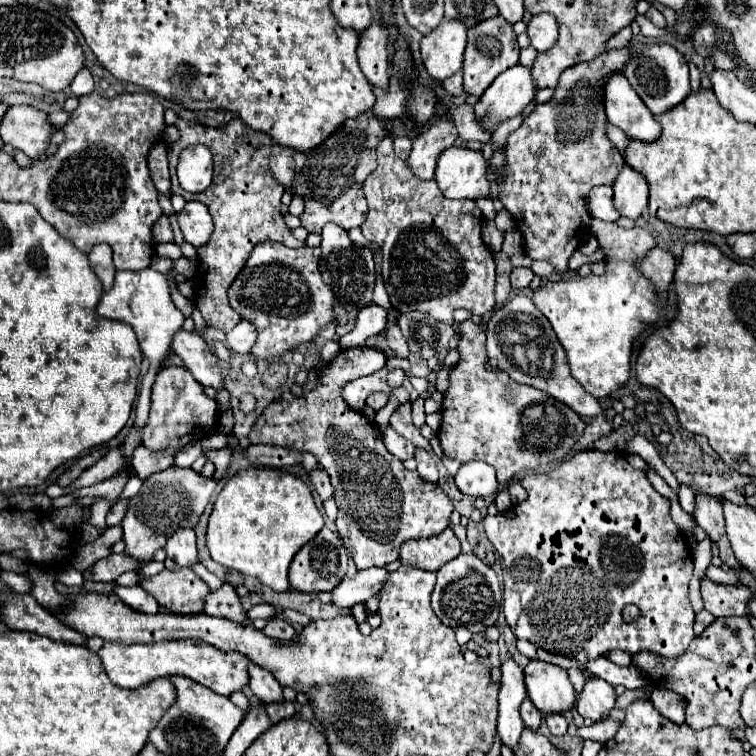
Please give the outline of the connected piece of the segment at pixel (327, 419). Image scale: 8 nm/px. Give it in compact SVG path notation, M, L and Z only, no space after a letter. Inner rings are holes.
M351 347L351 349L341 349L341 353L329 361L321 369L321 377L317 387L301 397L295 397L293 393L283 393L277 401L273 401L253 423L249 441L251 443L267 443L267 445L281 445L281 447L291 447L299 451L309 451L317 457L319 467L323 467L331 483L335 487L335 503L339 507L337 515L337 531L343 535L345 547L351 551L351 557L357 565L357 569L367 569L367 567L385 567L387 563L399 559L399 549L405 541L409 539L421 539L421 537L433 537L441 533L443 529L449 527L449 515L453 513L453 505L449 497L439 489L439 485L433 485L417 475L417 471L409 471L403 467L403 463L387 451L383 445L383 435L379 427L369 421L361 411L349 409L341 389L357 379L365 377L383 369L385 367L385 353L379 349L371 347ZM297 405L305 405L301 413L297 415Z

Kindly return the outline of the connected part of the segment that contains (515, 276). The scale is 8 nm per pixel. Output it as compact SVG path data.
M517 267L517 269L513 269L513 273L511 273L511 285L513 285L515 289L525 289L525 287L529 287L531 279L533 279L533 271L527 269L527 267Z

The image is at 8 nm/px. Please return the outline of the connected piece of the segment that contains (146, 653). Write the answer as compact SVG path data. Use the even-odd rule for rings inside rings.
M195 639L131 643L131 645L105 641L103 647L99 649L99 657L103 661L103 667L109 675L109 679L123 689L139 689L141 685L147 685L149 681L153 681L157 677L169 677L169 675L189 677L225 697L229 697L231 693L241 691L245 685L249 685L249 671L247 671L249 659L245 655L239 655L237 651L225 653L207 643L199 643Z

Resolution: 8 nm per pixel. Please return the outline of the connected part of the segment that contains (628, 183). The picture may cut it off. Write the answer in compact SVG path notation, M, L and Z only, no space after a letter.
M623 165L613 183L613 191L615 191L615 207L621 211L621 215L637 219L645 211L649 185L647 179L633 167Z

